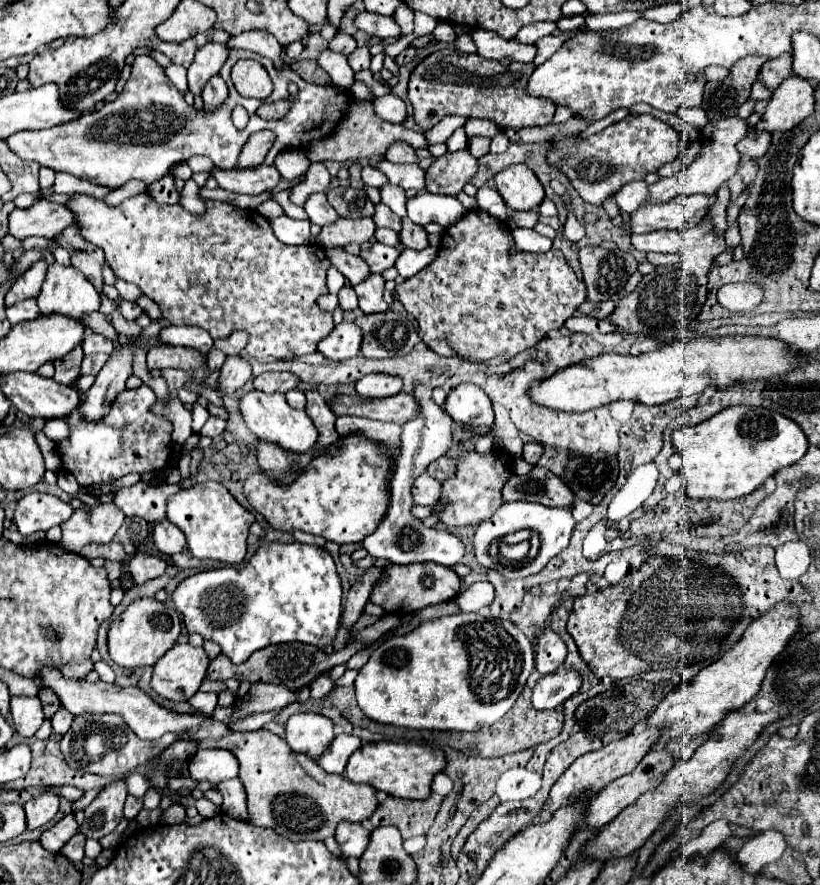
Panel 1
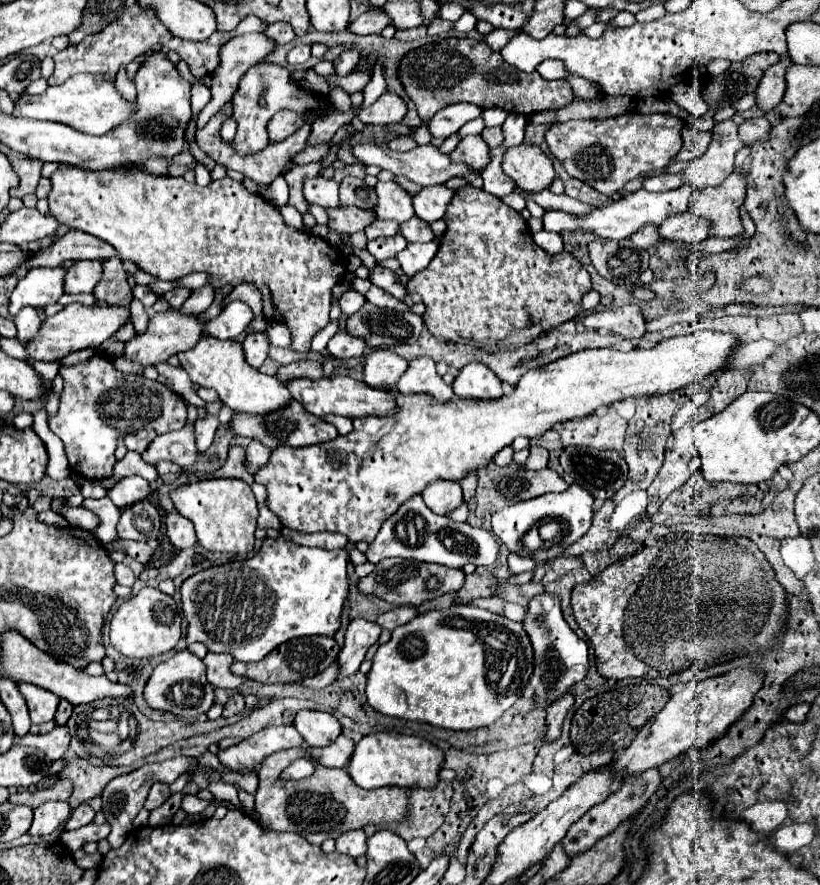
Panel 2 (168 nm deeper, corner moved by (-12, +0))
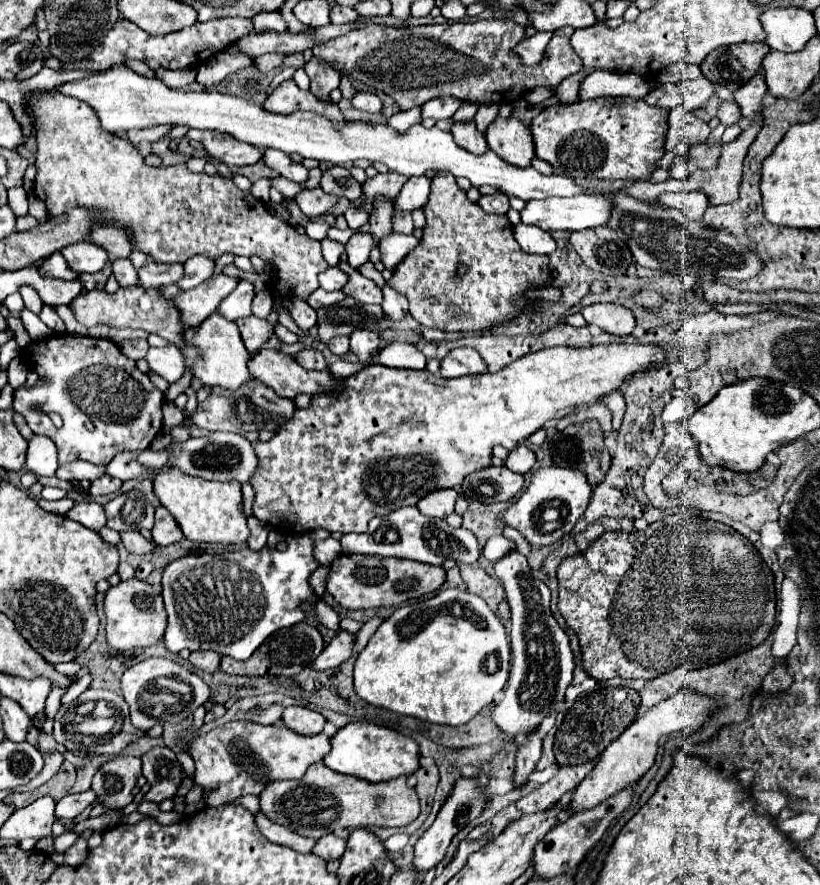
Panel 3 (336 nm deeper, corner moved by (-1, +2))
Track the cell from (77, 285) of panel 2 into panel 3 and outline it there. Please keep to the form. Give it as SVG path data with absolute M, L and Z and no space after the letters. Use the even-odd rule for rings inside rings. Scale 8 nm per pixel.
M87 241L67 245L67 249L61 249L61 255L65 257L71 271L75 271L77 275L97 273L109 261L109 255L101 247Z

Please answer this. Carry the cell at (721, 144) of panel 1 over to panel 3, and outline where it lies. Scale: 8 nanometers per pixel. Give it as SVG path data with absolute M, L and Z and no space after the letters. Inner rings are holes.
M721 143L715 145L693 145L689 151L689 163L695 169L711 169L715 167L715 161L719 159Z

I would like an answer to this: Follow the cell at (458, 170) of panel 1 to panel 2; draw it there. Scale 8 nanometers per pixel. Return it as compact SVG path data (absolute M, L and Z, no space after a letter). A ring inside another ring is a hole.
M480 135L462 137L458 147L450 155L452 159L462 159L464 163L470 163L470 167L478 171L482 171L490 163L490 147Z

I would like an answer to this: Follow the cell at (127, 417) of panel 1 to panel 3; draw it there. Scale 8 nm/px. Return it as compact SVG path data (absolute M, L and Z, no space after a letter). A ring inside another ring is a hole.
M53 335L53 337L47 337L47 339L43 339L43 341L35 341L35 343L27 345L27 349L23 351L23 355L27 355L29 363L35 365L35 369L37 369L39 375L41 375L41 373L47 373L49 383L43 385L43 387L31 387L31 389L21 387L21 389L17 389L17 391L15 391L13 409L19 411L19 413L25 417L25 421L27 421L27 425L33 429L33 433L45 435L45 437L49 437L49 439L55 441L57 453L59 453L59 463L61 463L61 465L63 465L63 463L69 463L69 461L75 461L75 459L77 459L77 461L89 461L89 463L93 463L93 465L107 465L107 463L113 459L113 455L119 453L119 451L125 451L125 449L127 449L127 451L133 451L133 449L141 449L141 451L143 451L143 449L147 449L149 443L151 443L151 439L163 429L163 423L161 423L161 421L163 421L163 393L151 383L151 379L149 379L145 373L141 373L141 371L135 367L135 361L133 361L133 359L125 357L125 355L119 351L119 347L117 347L113 341L109 341L109 339L93 339L93 337L79 337L79 335ZM33 405L37 405L39 411L35 411Z

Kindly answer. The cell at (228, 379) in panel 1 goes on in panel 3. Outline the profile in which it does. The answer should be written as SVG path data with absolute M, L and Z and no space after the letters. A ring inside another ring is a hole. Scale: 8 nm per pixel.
M255 315L245 317L243 321L237 321L237 327L241 331L243 343L249 353L257 353L263 347L263 343L267 343L267 339L271 337L271 327L267 325L267 321Z

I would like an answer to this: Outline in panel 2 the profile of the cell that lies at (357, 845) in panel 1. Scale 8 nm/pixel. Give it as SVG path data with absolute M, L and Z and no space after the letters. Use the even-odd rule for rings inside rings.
M362 829L344 833L336 839L336 851L342 851L344 855L350 857L360 857L366 853L366 835Z

